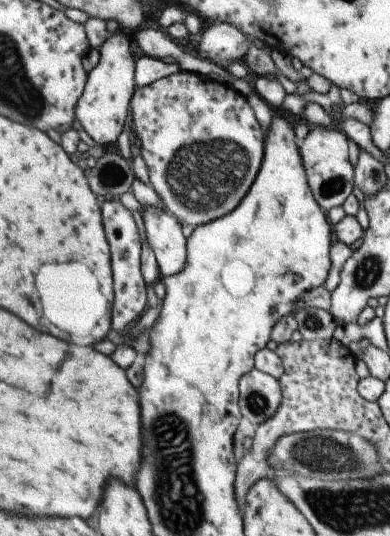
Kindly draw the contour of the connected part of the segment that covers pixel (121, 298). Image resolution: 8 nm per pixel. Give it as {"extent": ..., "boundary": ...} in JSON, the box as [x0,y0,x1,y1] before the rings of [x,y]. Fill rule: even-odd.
{"extent":[101,199,147,332],"boundary":[[[105,199],[101,205],[103,231],[110,251],[110,268],[112,269],[113,299],[110,311],[110,329],[123,332],[147,308],[145,301],[144,281],[140,272],[139,231],[133,220],[133,215],[121,205],[120,201]]]}

